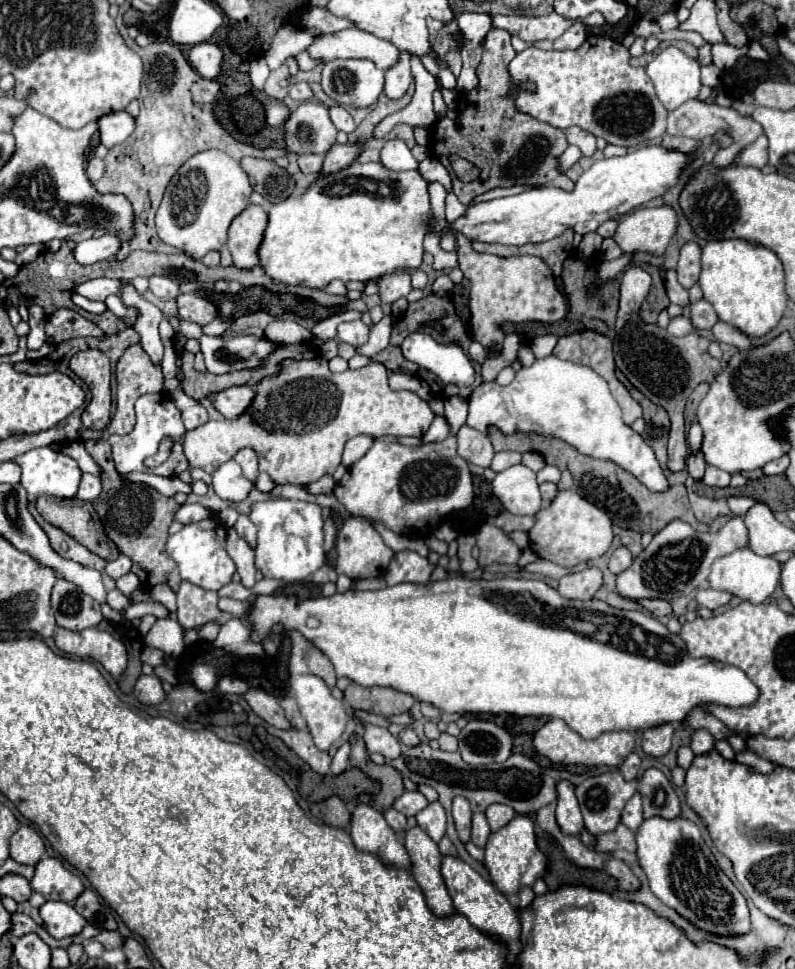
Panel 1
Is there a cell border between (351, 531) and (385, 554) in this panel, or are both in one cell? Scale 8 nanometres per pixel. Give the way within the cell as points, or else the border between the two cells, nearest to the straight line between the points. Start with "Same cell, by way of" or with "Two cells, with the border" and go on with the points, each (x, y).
Same cell, by way of (366, 550)

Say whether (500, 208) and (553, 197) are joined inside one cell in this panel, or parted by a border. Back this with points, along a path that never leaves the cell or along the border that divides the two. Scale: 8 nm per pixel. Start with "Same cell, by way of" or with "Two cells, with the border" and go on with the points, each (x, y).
Same cell, by way of (527, 200)

